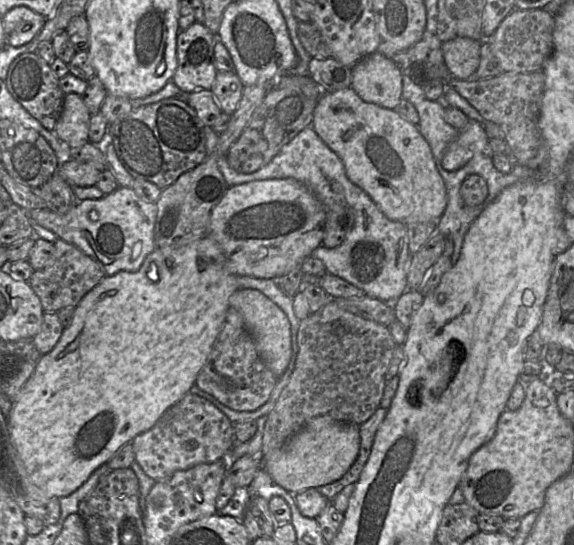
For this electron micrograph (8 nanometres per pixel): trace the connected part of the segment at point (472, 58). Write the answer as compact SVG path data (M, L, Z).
M456 37L443 42L442 53L445 65L456 78L466 80L479 65L481 41L468 37Z

